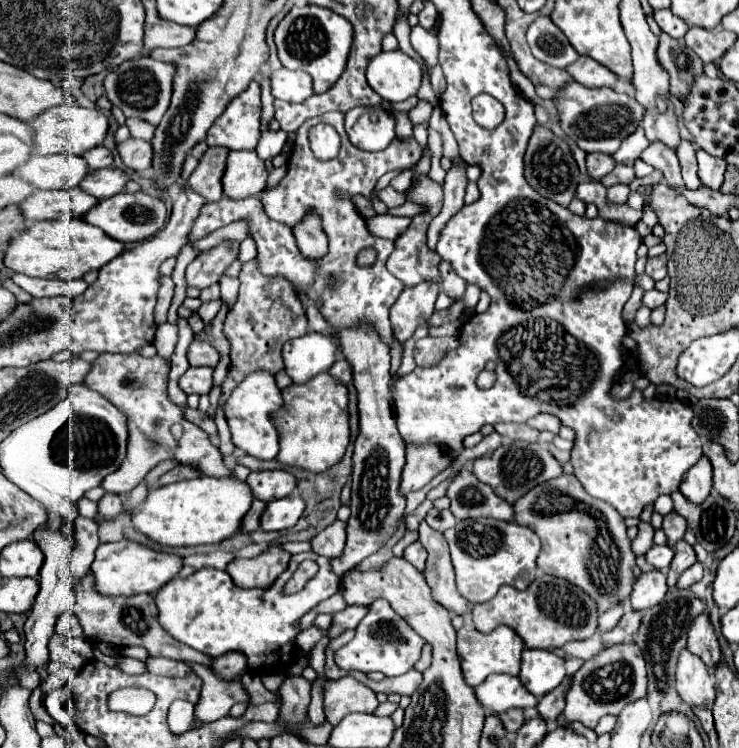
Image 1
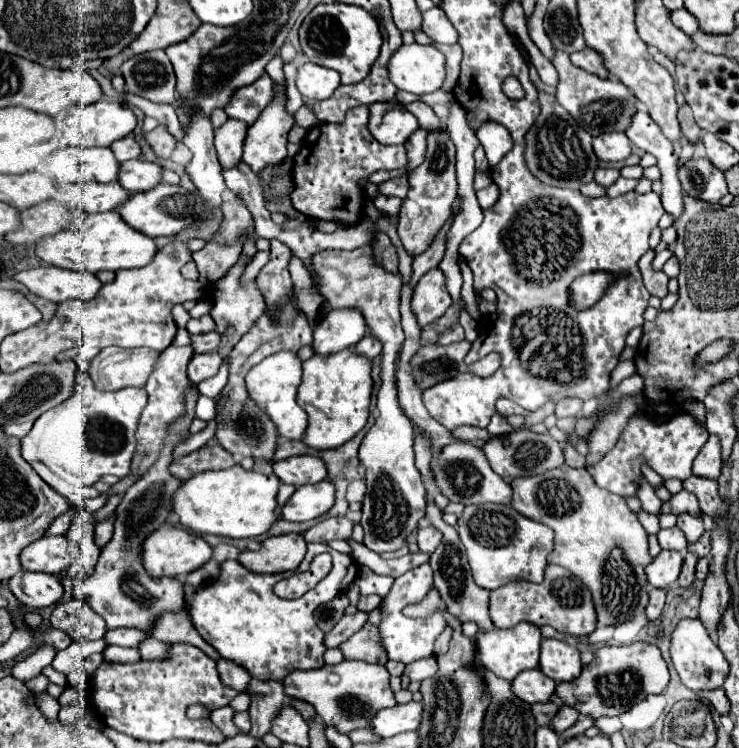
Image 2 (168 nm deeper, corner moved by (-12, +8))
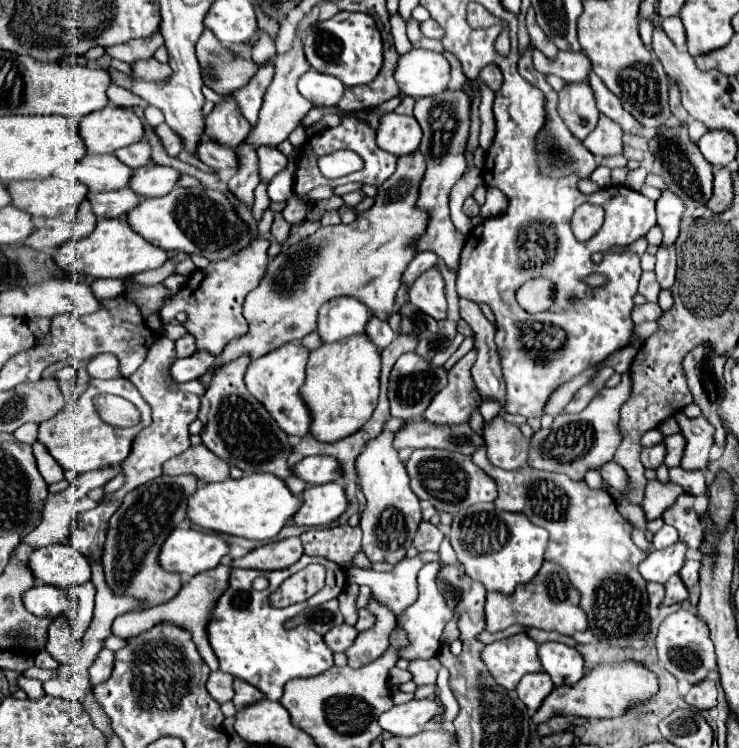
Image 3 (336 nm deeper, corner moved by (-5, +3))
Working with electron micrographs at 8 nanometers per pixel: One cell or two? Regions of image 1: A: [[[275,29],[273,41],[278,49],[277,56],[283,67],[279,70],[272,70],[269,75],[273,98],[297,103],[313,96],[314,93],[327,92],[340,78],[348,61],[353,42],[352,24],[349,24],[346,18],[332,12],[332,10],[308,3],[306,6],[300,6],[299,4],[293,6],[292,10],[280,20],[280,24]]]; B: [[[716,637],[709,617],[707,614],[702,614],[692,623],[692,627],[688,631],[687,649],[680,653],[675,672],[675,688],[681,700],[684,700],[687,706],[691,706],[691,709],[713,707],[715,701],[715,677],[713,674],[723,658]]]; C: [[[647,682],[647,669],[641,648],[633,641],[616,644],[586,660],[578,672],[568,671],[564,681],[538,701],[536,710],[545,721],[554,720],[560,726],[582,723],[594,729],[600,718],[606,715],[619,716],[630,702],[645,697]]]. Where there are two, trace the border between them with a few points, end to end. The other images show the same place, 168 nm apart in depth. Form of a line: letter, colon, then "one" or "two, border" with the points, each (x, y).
A: two, border (282, 67), (305, 71), (311, 78), (311, 87), (314, 92)
B: two, border (687, 648), (705, 665), (712, 675)
C: two, border (572, 672), (571, 683), (564, 696), (564, 707), (556, 720)

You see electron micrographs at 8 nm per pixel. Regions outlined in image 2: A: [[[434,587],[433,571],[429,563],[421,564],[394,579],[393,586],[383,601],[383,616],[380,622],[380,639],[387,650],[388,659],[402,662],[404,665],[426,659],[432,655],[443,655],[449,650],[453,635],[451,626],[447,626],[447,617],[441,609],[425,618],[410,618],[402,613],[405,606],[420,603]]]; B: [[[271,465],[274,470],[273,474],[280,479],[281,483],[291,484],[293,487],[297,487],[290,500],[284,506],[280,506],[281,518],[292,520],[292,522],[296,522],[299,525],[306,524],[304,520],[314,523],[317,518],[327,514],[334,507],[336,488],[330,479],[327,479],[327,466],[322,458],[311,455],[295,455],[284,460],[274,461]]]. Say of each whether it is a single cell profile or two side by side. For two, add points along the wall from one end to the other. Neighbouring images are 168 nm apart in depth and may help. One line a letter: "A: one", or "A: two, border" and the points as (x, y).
A: two, border (447, 626), (434, 642), (435, 654)
B: two, border (327, 479), (312, 483), (297, 487)

